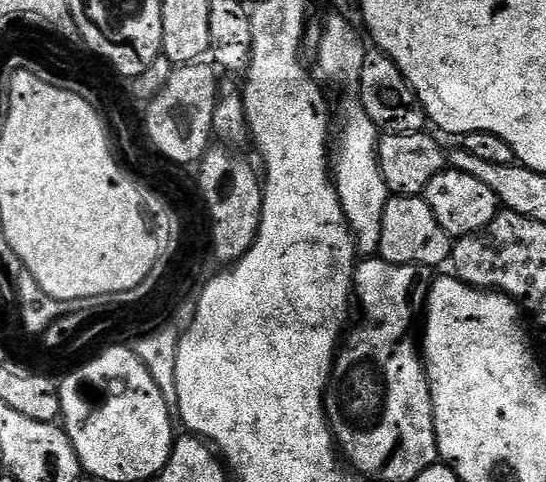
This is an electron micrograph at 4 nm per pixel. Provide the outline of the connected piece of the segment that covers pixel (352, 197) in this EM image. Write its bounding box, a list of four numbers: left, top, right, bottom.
[334,99,389,255]

